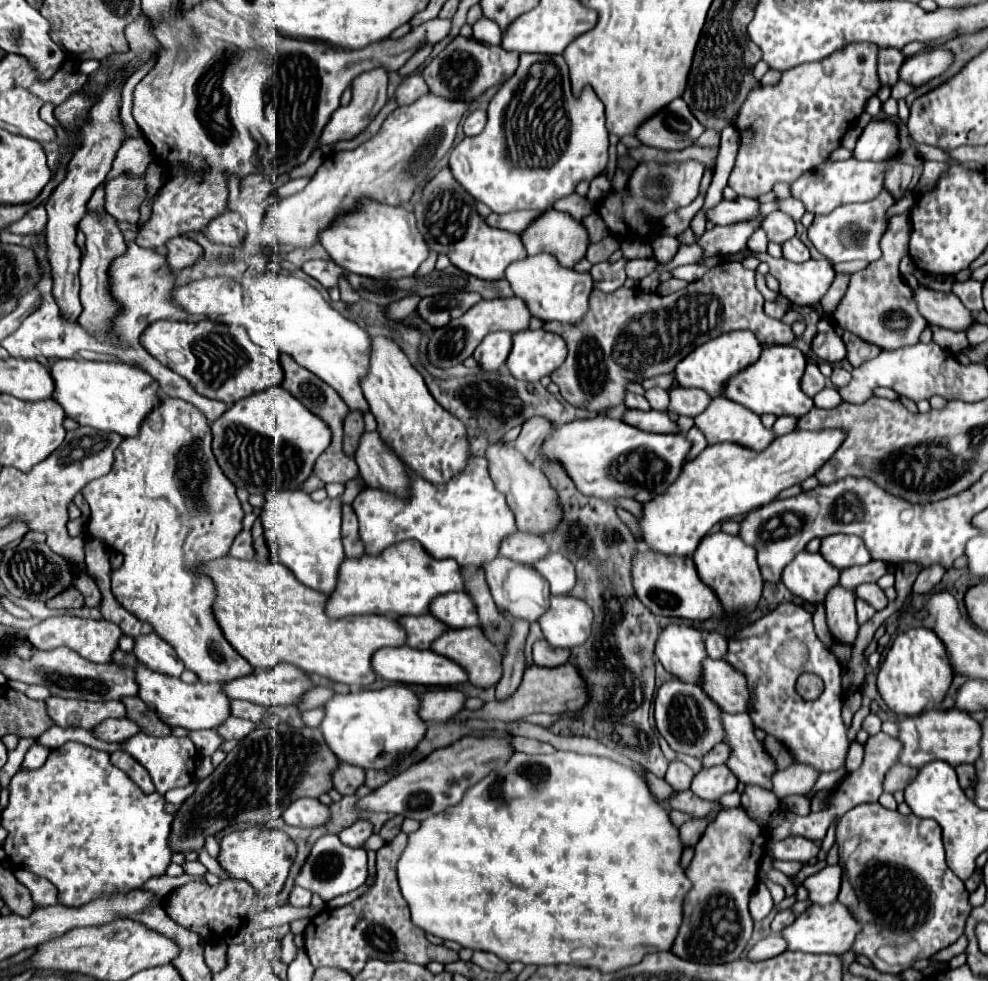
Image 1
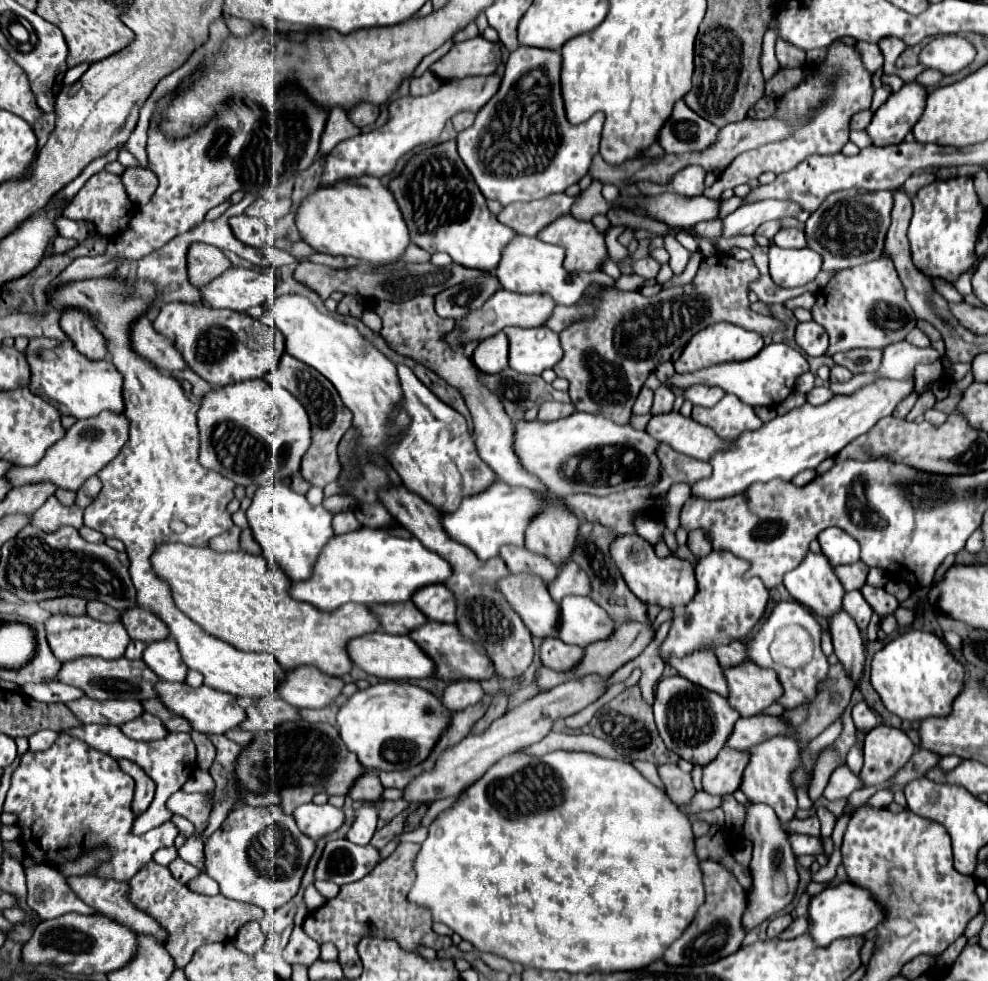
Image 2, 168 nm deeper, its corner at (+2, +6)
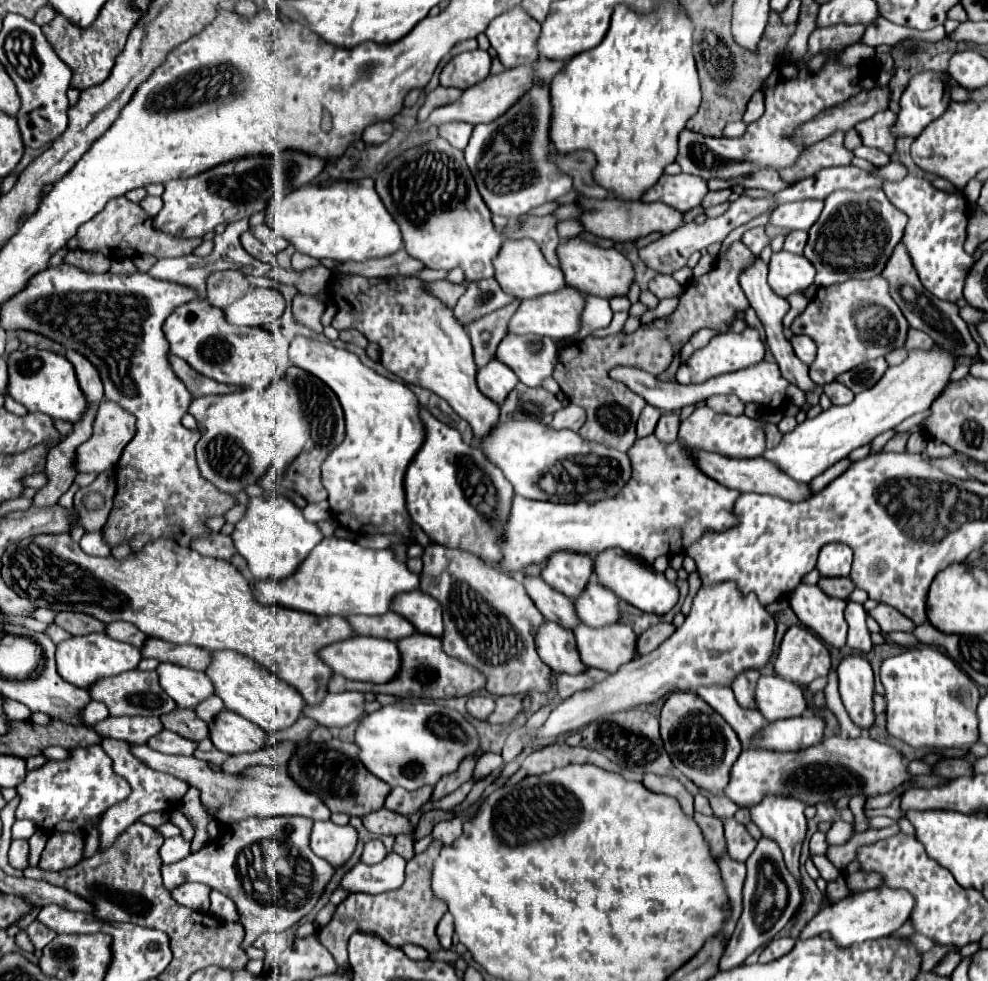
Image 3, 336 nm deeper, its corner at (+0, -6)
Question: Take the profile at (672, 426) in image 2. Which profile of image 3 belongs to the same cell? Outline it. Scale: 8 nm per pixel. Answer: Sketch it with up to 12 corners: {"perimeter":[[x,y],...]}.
{"perimeter":[[694,451],[708,477],[740,493],[812,497],[772,461]]}

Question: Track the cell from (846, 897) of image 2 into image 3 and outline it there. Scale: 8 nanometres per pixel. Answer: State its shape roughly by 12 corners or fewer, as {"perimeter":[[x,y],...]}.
{"perimeter":[[906,889],[854,893],[818,915],[848,947],[898,931],[914,909]]}

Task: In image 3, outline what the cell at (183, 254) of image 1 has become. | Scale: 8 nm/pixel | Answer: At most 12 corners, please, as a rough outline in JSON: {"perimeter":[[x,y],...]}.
{"perimeter":[[242,273],[208,277],[208,301],[226,309],[250,289]]}

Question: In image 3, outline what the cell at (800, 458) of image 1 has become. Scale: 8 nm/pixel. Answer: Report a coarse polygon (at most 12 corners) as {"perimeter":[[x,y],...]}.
{"perimeter":[[910,349],[874,387],[764,451],[808,483],[928,411],[956,355]]}

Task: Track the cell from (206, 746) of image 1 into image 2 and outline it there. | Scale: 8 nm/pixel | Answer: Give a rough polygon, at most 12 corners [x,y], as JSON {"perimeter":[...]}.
{"perimeter":[[242,729],[226,731],[228,739],[236,741],[242,747],[248,745],[254,737],[252,733],[244,733]]}

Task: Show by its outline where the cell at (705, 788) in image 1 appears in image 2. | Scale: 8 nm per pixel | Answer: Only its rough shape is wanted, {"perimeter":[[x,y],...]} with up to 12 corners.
{"perimeter":[[722,753],[704,767],[702,789],[734,793],[748,753]]}

